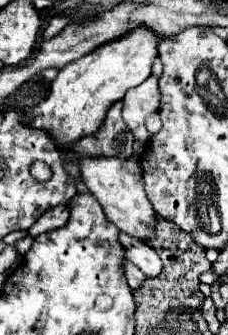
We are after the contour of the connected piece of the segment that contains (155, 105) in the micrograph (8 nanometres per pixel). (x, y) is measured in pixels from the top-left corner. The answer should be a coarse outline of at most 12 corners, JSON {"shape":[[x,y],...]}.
{"shape":[[159,79],[123,97],[123,121],[145,145],[145,117],[159,109]]}

